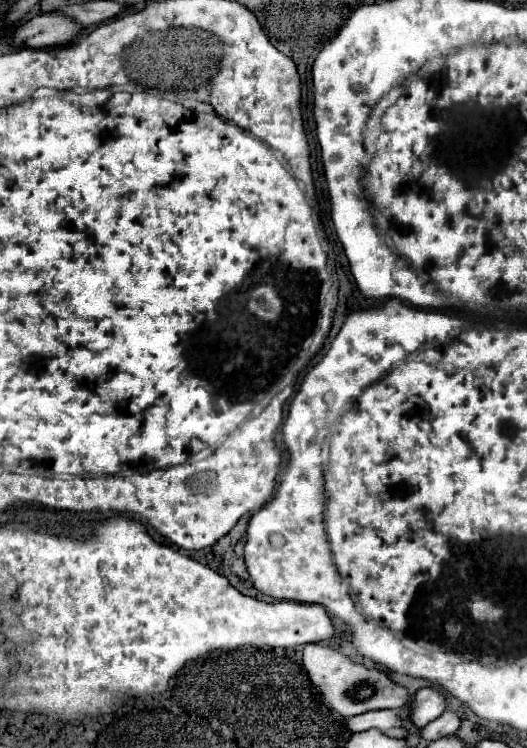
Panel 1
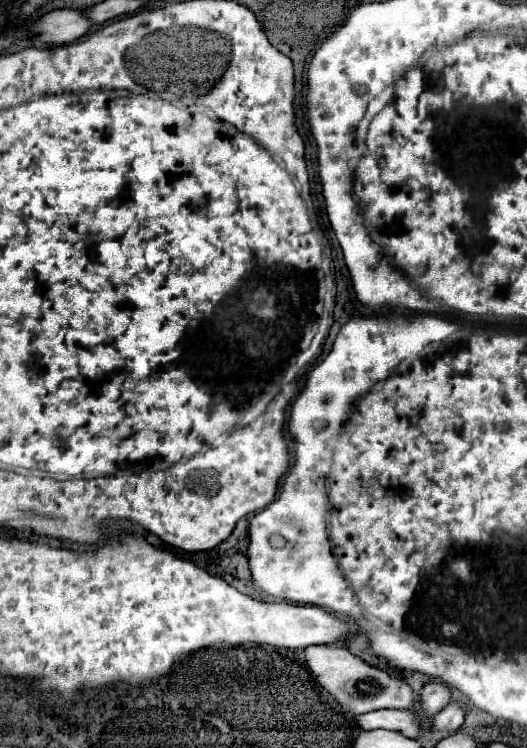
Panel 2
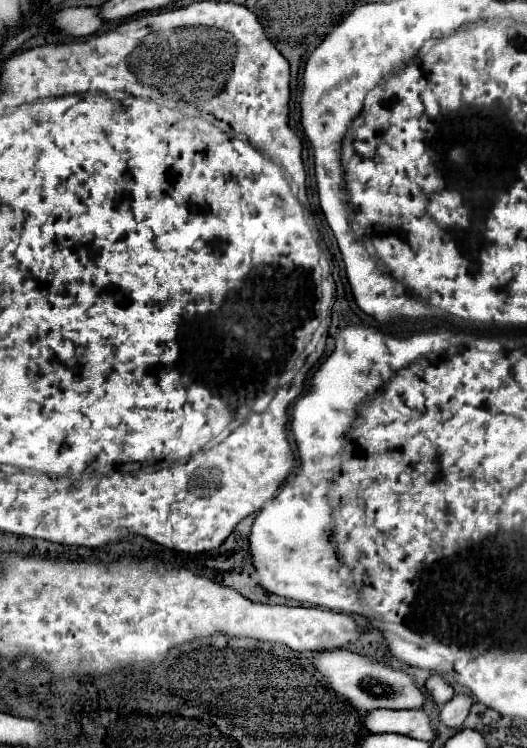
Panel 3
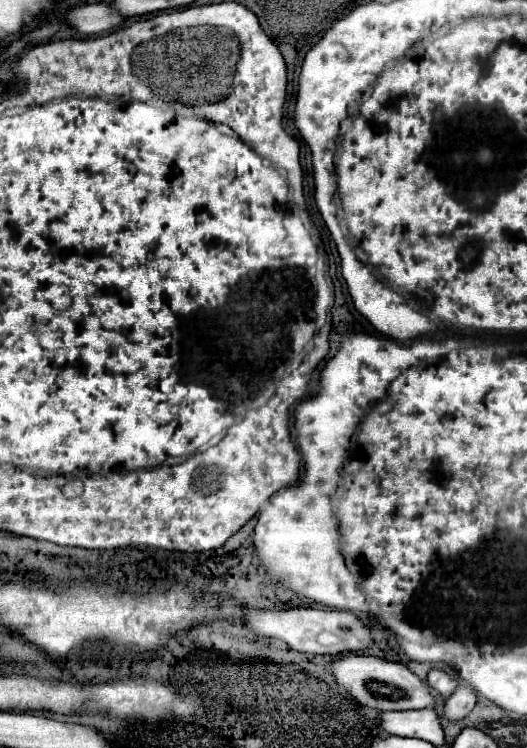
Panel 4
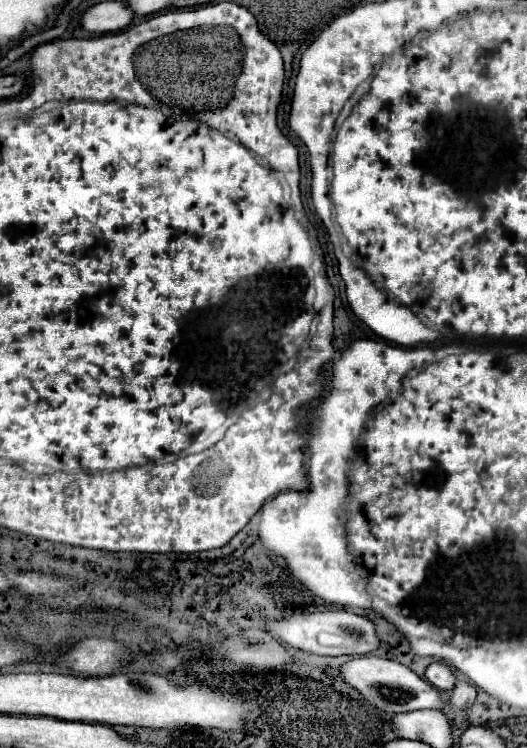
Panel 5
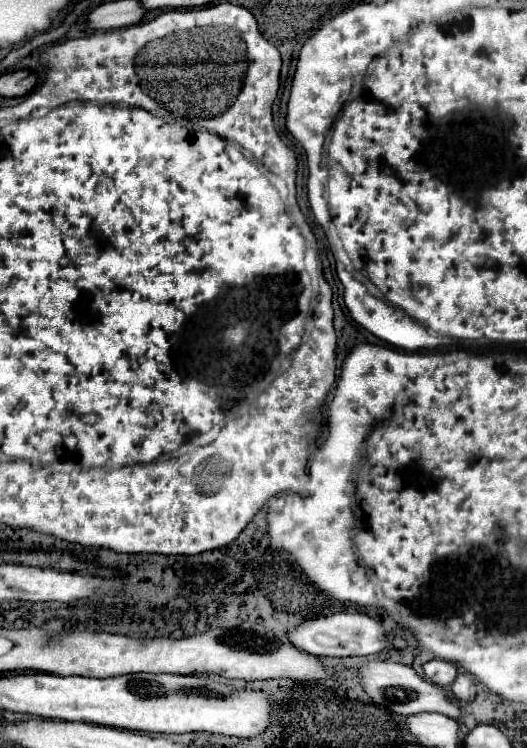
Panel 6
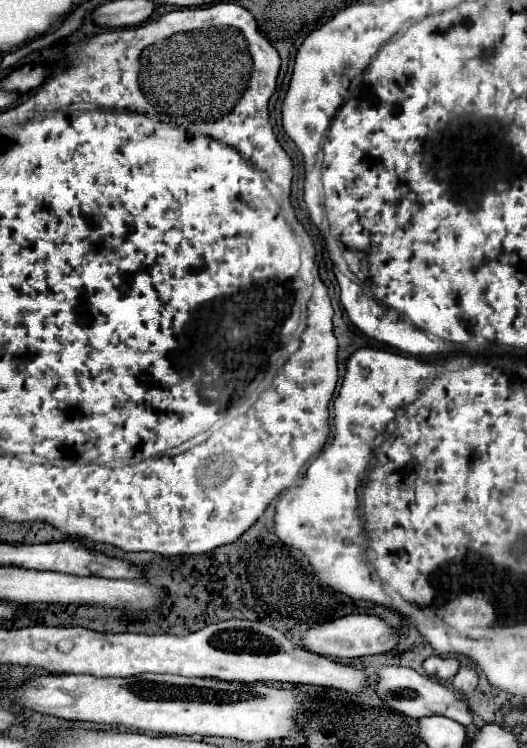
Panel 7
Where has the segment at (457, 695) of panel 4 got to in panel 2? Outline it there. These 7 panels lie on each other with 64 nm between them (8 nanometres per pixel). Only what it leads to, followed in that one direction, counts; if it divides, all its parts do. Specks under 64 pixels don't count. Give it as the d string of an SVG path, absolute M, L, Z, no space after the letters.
M450 702L440 714L434 716L432 720L432 730L434 732L456 732L464 724L464 710L460 704Z

